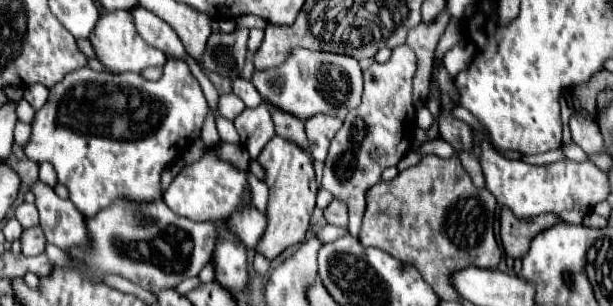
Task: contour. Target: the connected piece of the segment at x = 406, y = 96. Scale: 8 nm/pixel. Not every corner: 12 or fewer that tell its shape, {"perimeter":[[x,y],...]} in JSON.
{"perimeter":[[417,56],[363,70],[321,186],[359,236],[365,190],[409,152]]}

